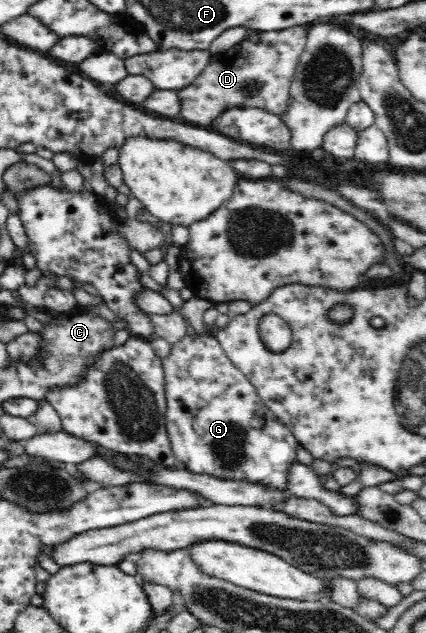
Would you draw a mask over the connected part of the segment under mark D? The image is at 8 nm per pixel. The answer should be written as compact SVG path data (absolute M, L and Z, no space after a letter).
M301 26L282 31L250 30L241 43L221 52L191 85L179 91L183 103L179 115L183 121L199 126L215 121L227 107L258 107L272 114L283 115L290 102L291 80L306 43L307 31Z

